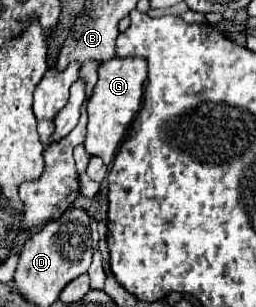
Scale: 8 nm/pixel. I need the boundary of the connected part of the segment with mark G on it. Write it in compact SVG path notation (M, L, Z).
M114 56L106 62L98 64L98 84L94 86L94 92L88 100L88 134L84 140L84 148L90 156L100 156L104 164L112 164L116 150L140 110L142 94L144 94L144 80L146 80L146 60L144 58L120 58Z

